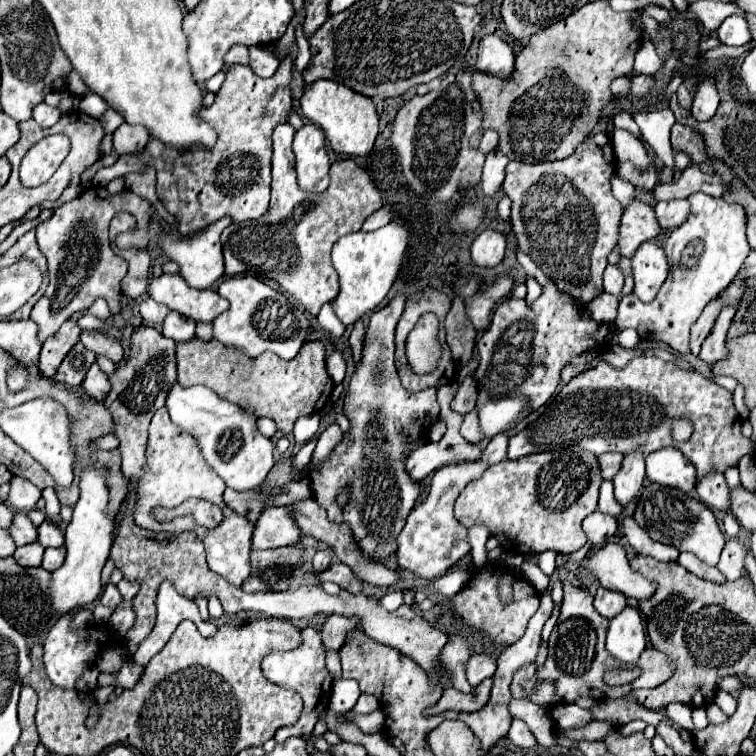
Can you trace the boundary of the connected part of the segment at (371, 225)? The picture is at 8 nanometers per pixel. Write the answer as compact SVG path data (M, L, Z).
M380 208L380 210L376 210L376 212L364 222L362 230L364 230L364 232L376 230L376 228L380 228L380 226L386 226L390 220L392 220L392 218L390 218L390 210L388 210L388 208Z

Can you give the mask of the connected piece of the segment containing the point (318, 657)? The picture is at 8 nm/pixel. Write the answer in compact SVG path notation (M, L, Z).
M310 628L310 642L302 642L302 650L298 650L298 652L270 652L264 658L264 662L262 662L264 676L272 684L278 684L282 688L298 692L304 700L304 712L302 712L300 720L296 722L296 726L278 728L276 736L274 736L276 742L284 742L292 736L310 736L314 730L314 724L318 722L318 716L322 714L322 710L326 710L328 698L330 698L330 686L328 686L330 674L326 670L324 658L326 658L326 652L324 652L324 648L320 648L320 634L316 628Z

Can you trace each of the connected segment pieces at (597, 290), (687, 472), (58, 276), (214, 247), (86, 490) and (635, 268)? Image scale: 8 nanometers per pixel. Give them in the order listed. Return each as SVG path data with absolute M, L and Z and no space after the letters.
M606 132L590 134L578 148L560 162L524 164L510 162L506 168L506 180L502 190L512 200L510 222L518 246L524 248L536 260L546 276L550 276L562 292L568 292L576 300L588 304L602 294L602 274L606 268L606 256L618 244L618 226L622 216L622 204L612 196L610 176L616 172L616 156Z
M664 448L648 454L646 478L662 486L678 488L688 496L692 496L696 488L696 468L694 464L688 464L688 460L684 460L676 448Z
M88 188L76 200L54 210L54 216L36 228L38 246L42 254L48 258L48 276L50 276L46 294L36 302L30 314L30 318L38 324L40 342L54 336L74 312L90 306L100 296L106 298L112 314L120 314L122 310L120 280L128 272L128 262L122 256L116 256L112 252L108 240L108 224L118 212L130 212L140 226L138 244L144 246L148 238L148 226L150 226L148 210L150 210L150 202L130 190L110 196L106 188L98 188L98 190Z
M225 216L208 226L202 234L194 236L192 240L174 238L174 236L170 236L170 234L166 234L166 232L162 234L162 238L160 238L160 248L166 252L168 258L172 258L174 262L178 262L180 274L184 276L184 280L186 280L192 288L212 288L212 286L216 284L216 280L218 280L220 276L224 276L223 246L220 235L222 230L231 223L232 220Z
M88 466L82 472L80 480L80 500L74 506L72 522L66 528L66 560L64 564L52 572L50 580L50 596L52 596L52 612L56 614L70 614L80 606L92 604L102 590L100 572L110 556L110 548L114 542L114 518L106 514L108 504L108 488L106 488L106 472Z
M642 242L630 262L634 276L634 294L642 302L650 302L664 284L666 274L670 270L666 254L662 246L654 242Z

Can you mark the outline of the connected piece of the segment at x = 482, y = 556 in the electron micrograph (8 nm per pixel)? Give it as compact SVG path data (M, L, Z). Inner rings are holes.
M474 524L472 528L468 528L468 542L470 542L470 552L474 558L474 564L478 570L482 570L488 562L488 554L486 554L486 540L488 540L490 532L484 524Z

